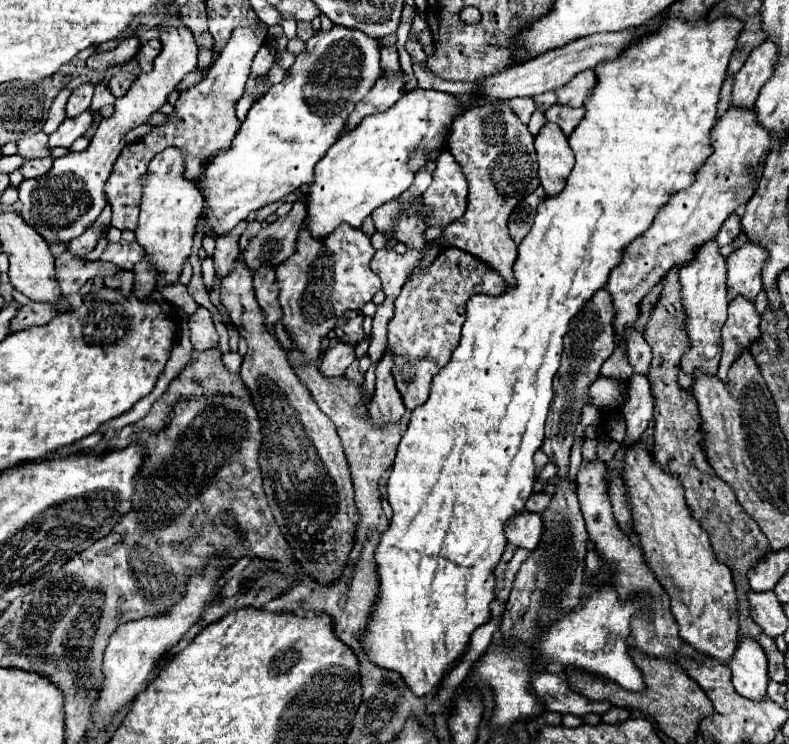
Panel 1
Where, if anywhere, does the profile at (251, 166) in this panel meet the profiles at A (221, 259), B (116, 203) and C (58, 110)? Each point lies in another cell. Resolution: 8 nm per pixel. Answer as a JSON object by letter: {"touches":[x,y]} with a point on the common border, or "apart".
{"A":{"touches":[232,230]},"B":{"touches":[219,151]},"C":"apart"}

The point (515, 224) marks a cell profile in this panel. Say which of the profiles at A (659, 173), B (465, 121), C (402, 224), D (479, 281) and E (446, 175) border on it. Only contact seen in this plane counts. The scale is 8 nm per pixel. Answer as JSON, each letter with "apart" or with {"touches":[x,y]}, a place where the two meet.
{"A":{"touches":[533,220]},"B":{"touches":[512,212]},"C":"apart","D":"apart","E":"apart"}

